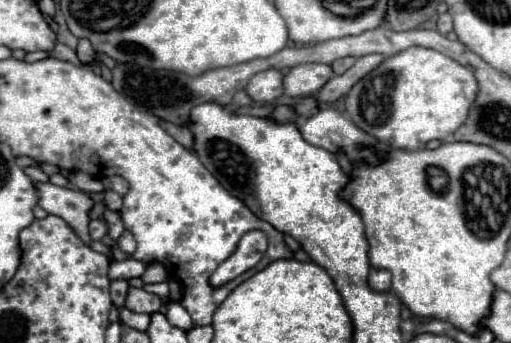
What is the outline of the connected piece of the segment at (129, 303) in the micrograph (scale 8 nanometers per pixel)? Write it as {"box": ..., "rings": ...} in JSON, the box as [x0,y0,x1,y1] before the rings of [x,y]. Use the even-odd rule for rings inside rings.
{"box":[124,287,162,313],"rings":[[[130,287],[124,305],[126,305],[130,311],[134,311],[134,313],[156,313],[156,311],[162,307],[162,301],[160,301],[160,297],[154,295],[154,293],[146,293],[144,289]]]}

